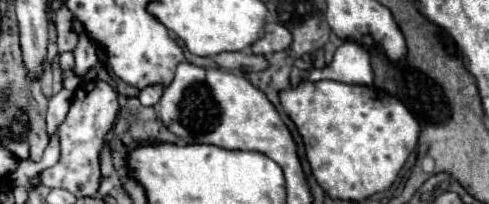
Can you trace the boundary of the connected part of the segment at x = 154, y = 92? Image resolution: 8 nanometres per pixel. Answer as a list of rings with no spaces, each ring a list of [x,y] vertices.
[[[146,87],[146,89],[140,91],[138,99],[140,99],[140,103],[142,103],[144,107],[156,107],[158,99],[162,97],[162,91],[164,91],[162,87]]]

